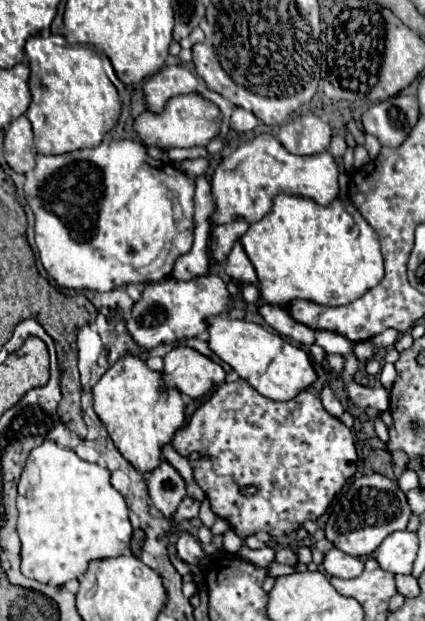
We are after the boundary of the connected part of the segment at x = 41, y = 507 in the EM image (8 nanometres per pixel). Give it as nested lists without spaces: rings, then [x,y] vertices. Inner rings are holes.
[[[52,441],[32,449],[18,481],[17,495],[22,573],[30,579],[64,585],[84,575],[92,559],[118,557],[130,547],[128,505],[110,485],[110,471],[80,459],[72,449],[62,449]]]

